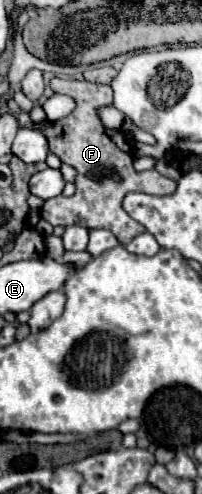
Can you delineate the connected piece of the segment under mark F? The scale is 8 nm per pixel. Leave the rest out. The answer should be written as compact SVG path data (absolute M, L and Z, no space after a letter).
M53 78L51 88L59 94L69 94L75 98L77 108L73 114L59 122L49 122L45 120L41 124L43 134L49 140L49 148L55 156L61 158L61 162L71 164L77 170L77 192L75 196L55 196L43 202L41 206L41 218L51 222L53 226L83 226L83 228L105 228L115 234L121 246L127 246L137 234L143 234L145 228L129 218L129 214L123 210L123 198L129 192L143 192L143 194L153 194L153 196L169 196L175 192L175 182L169 178L163 178L157 170L145 170L145 172L135 172L133 168L133 152L131 146L119 138L115 142L105 126L101 124L97 116L97 108L103 104L113 102L113 92L111 86L107 84L93 84L85 80L63 80L63 78Z

